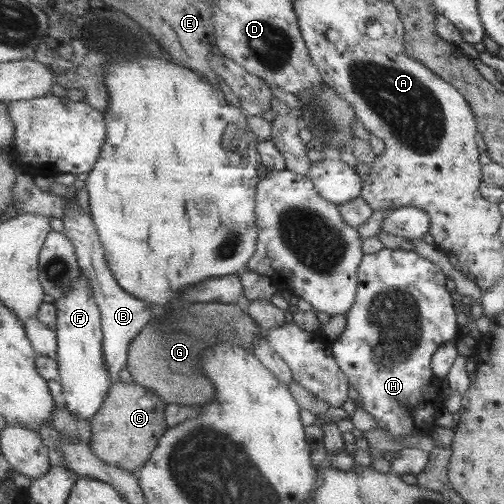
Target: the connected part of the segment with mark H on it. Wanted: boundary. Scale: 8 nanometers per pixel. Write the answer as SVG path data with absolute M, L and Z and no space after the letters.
M384 248L379 252L366 254L363 257L362 263L358 268L359 289L355 304L351 310L346 314L347 326L343 334L332 344L332 355L338 361L338 365L342 371L349 377L350 383L358 393L360 402L358 406L365 412L369 413L372 418L376 420L376 427L379 430L386 430L389 436L394 438L404 438L404 436L415 436L418 434L430 434L435 428L435 419L440 415L443 406L446 403L441 401L443 390L441 389L441 379L435 376L432 368L432 360L434 354L447 341L453 340L457 336L457 312L453 306L453 296L447 290L447 276L443 273L443 269L435 262L431 262L423 256L419 256L415 251L408 251L407 249L390 249Z

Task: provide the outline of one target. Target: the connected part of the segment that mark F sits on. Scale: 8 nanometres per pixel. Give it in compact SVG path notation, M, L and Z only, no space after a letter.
M83 273L72 284L67 296L53 303L58 310L58 363L59 382L63 388L62 396L66 407L75 414L91 420L99 412L109 394L111 379L103 354L104 332L102 329L102 310L98 305L88 276Z

